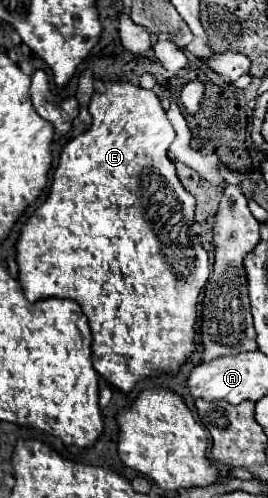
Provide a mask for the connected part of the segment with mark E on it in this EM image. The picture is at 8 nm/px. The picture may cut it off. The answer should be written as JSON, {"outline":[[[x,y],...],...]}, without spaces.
{"outline":[[[105,83],[105,93],[103,95],[93,95],[89,103],[89,111],[93,115],[91,127],[69,141],[61,153],[59,165],[53,175],[53,183],[49,189],[49,197],[45,203],[35,211],[35,215],[23,225],[19,241],[17,241],[17,265],[19,265],[19,283],[23,287],[25,297],[35,303],[41,299],[57,297],[57,299],[73,299],[75,303],[81,305],[81,311],[85,313],[91,335],[93,335],[93,367],[95,371],[117,391],[121,393],[131,393],[133,387],[139,381],[145,381],[155,375],[177,375],[181,365],[187,363],[187,359],[195,353],[195,323],[197,323],[197,299],[201,289],[205,287],[209,279],[209,259],[207,251],[201,247],[197,235],[193,233],[193,223],[195,223],[195,197],[185,191],[181,185],[175,165],[167,157],[167,147],[175,139],[175,129],[169,123],[157,95],[153,91],[141,89],[139,85],[133,83]]]}

